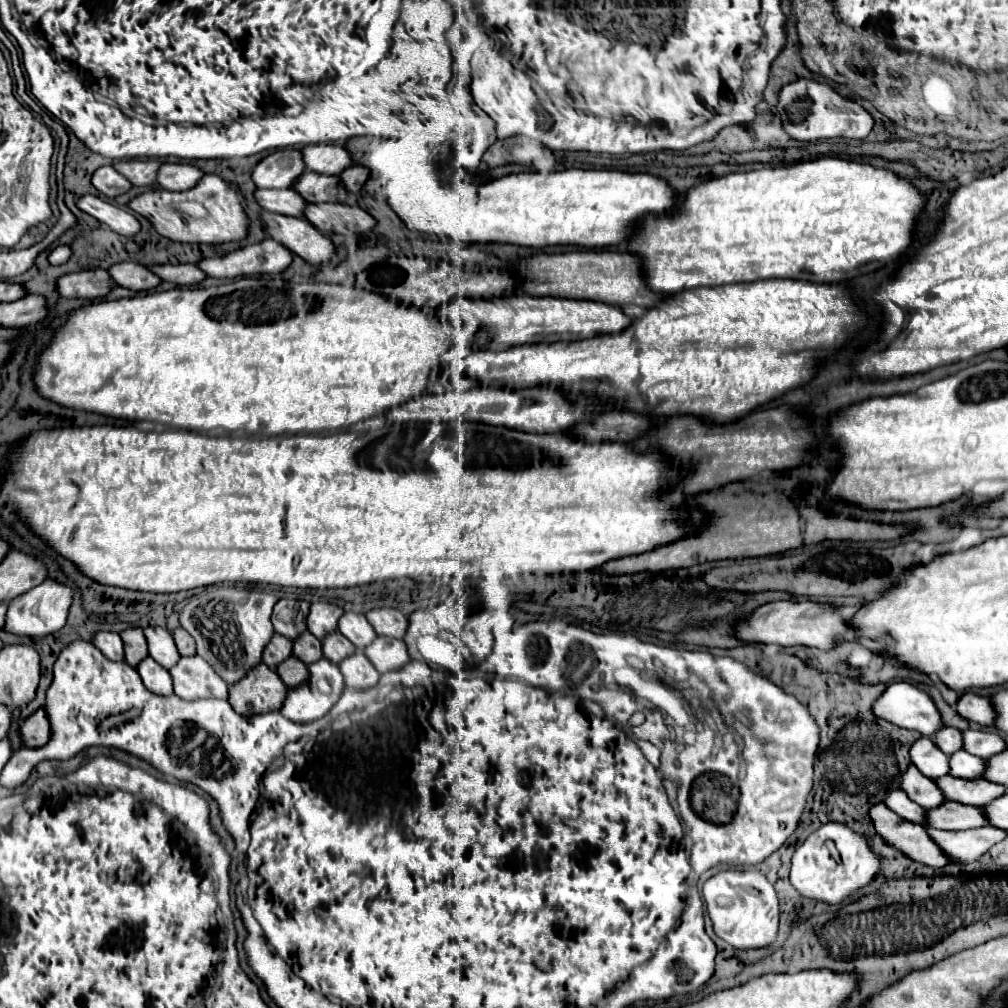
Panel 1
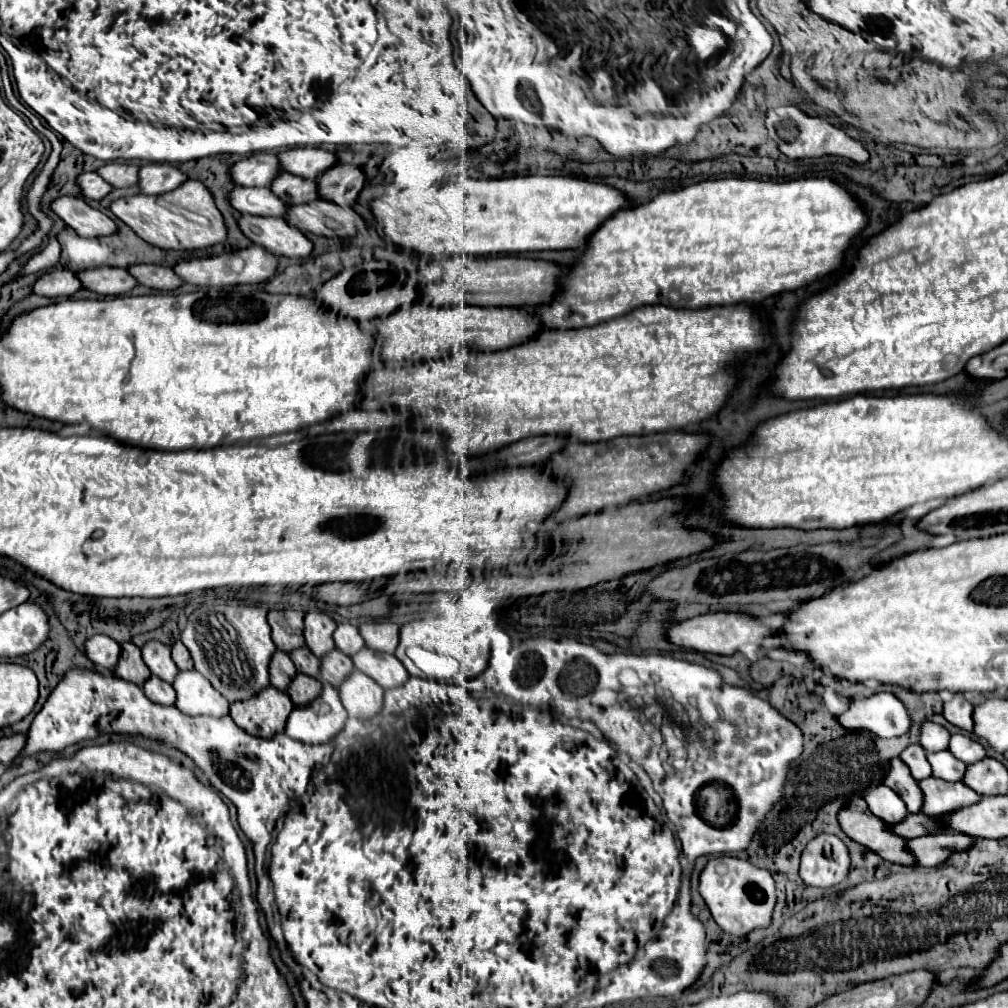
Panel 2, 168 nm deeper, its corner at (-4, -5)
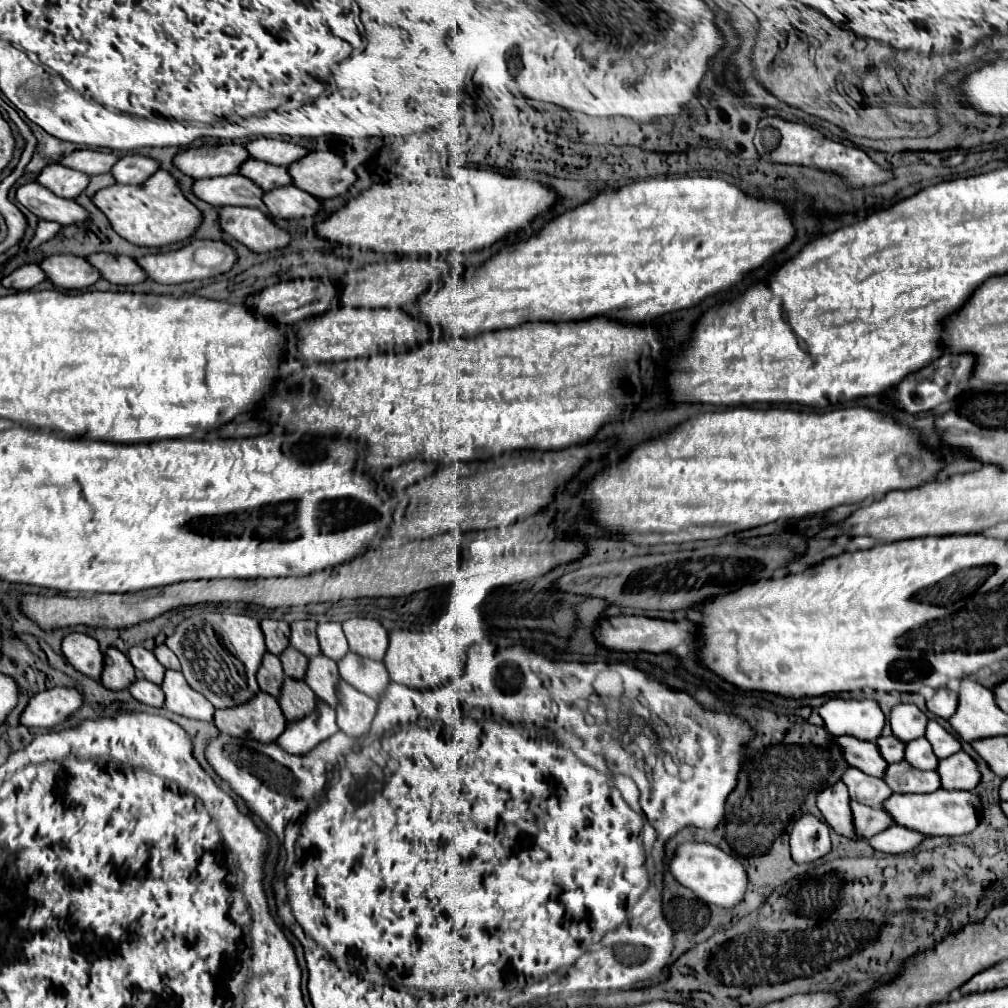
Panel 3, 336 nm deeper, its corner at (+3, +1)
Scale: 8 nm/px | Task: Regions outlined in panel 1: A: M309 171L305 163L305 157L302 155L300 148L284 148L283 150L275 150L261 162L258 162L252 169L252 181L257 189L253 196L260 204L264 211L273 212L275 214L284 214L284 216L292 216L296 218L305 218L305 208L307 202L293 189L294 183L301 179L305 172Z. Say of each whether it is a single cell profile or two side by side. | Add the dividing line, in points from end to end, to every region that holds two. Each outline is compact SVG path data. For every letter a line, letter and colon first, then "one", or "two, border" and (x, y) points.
A: two, border (257, 189), (287, 187), (292, 189)

